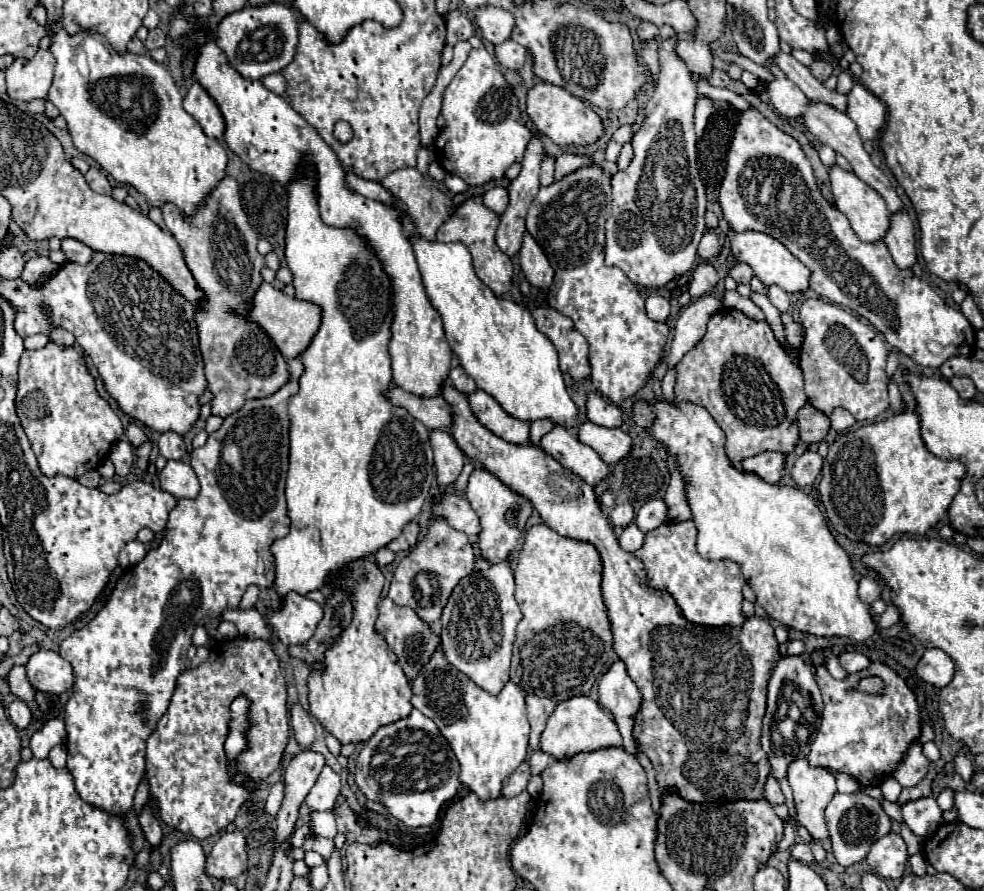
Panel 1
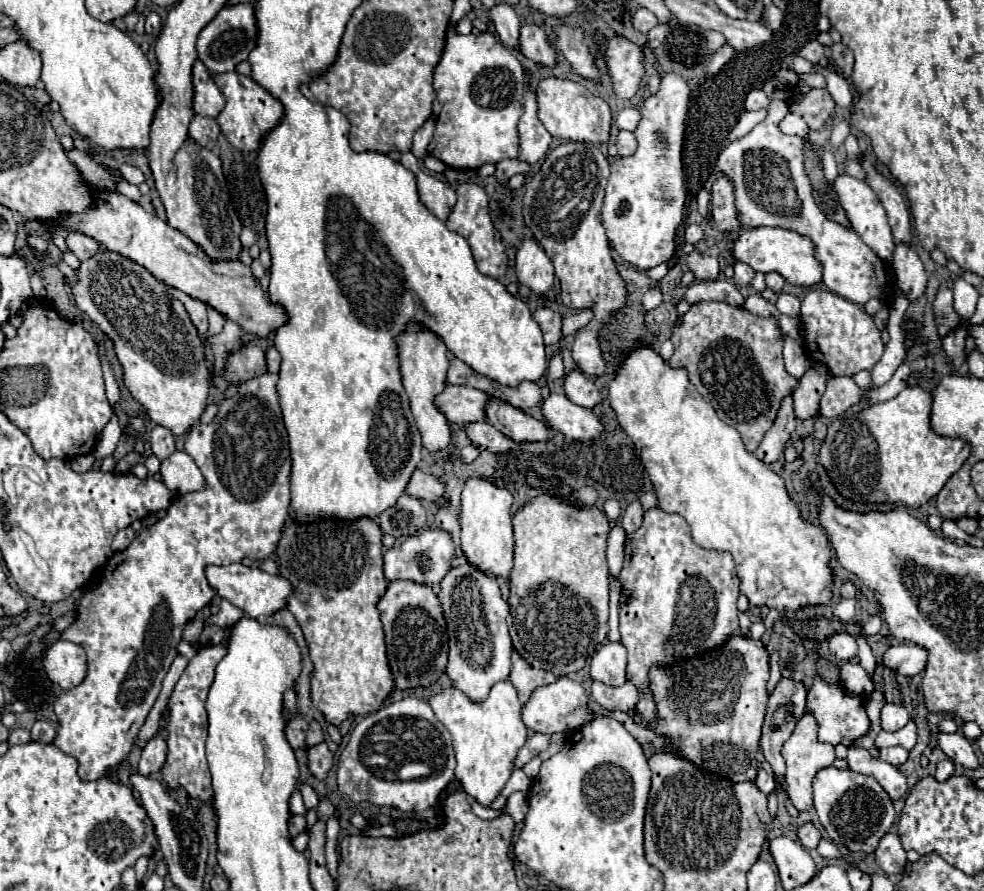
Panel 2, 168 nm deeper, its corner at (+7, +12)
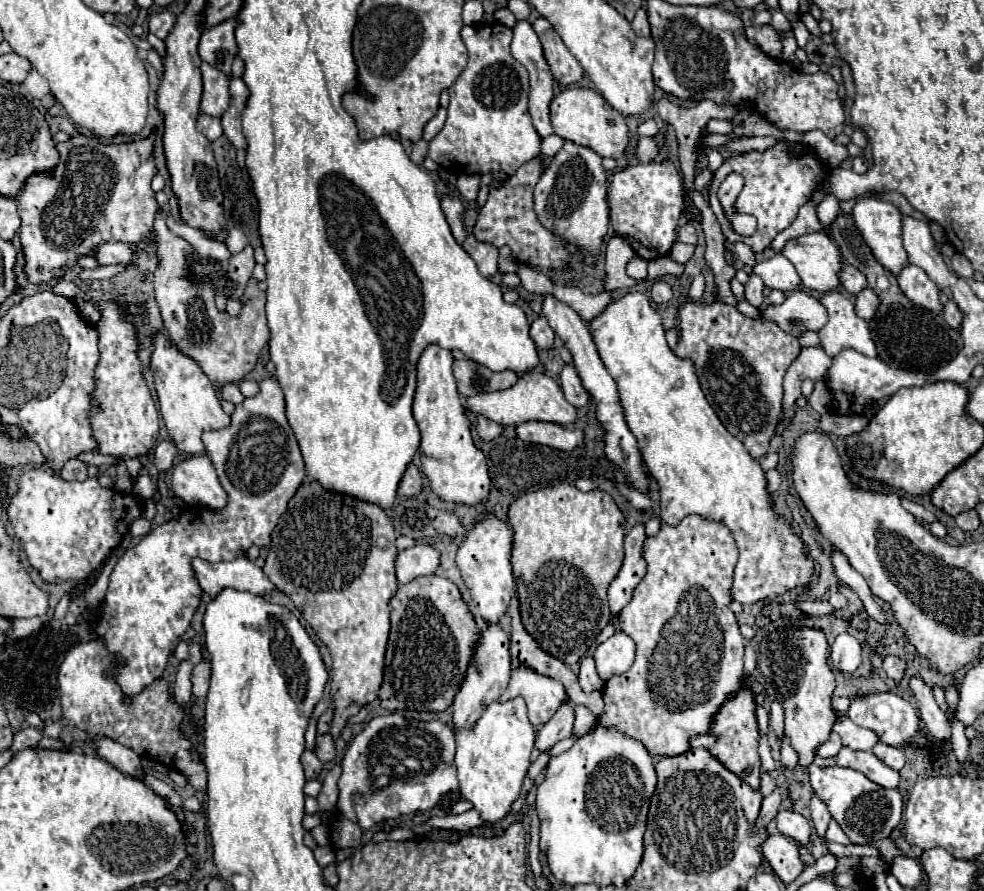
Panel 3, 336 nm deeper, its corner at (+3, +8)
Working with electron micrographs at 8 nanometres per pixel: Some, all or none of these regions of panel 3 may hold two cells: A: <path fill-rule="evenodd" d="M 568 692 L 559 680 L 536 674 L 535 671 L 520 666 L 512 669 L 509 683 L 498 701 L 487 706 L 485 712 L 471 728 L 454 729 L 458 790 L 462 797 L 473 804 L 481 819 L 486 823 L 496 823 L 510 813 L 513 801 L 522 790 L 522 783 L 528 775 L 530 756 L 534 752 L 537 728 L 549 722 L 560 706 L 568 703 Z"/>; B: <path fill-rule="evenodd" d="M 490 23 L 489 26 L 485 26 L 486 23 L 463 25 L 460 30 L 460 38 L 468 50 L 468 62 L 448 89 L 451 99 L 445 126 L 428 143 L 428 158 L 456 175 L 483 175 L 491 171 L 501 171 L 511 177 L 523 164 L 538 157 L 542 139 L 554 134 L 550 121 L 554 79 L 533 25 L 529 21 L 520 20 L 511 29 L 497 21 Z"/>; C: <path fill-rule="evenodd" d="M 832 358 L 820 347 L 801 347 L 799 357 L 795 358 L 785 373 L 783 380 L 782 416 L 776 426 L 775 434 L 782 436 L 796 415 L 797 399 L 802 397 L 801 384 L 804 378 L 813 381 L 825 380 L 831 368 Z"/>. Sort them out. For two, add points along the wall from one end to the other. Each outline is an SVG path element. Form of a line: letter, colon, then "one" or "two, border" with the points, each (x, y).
A: two, border (498, 701), (506, 701), (509, 698), (519, 696), (525, 703), (528, 721), (536, 728)
B: two, border (512, 29), (510, 53), (526, 70), (529, 80), (527, 113), (531, 125), (541, 139)
C: one

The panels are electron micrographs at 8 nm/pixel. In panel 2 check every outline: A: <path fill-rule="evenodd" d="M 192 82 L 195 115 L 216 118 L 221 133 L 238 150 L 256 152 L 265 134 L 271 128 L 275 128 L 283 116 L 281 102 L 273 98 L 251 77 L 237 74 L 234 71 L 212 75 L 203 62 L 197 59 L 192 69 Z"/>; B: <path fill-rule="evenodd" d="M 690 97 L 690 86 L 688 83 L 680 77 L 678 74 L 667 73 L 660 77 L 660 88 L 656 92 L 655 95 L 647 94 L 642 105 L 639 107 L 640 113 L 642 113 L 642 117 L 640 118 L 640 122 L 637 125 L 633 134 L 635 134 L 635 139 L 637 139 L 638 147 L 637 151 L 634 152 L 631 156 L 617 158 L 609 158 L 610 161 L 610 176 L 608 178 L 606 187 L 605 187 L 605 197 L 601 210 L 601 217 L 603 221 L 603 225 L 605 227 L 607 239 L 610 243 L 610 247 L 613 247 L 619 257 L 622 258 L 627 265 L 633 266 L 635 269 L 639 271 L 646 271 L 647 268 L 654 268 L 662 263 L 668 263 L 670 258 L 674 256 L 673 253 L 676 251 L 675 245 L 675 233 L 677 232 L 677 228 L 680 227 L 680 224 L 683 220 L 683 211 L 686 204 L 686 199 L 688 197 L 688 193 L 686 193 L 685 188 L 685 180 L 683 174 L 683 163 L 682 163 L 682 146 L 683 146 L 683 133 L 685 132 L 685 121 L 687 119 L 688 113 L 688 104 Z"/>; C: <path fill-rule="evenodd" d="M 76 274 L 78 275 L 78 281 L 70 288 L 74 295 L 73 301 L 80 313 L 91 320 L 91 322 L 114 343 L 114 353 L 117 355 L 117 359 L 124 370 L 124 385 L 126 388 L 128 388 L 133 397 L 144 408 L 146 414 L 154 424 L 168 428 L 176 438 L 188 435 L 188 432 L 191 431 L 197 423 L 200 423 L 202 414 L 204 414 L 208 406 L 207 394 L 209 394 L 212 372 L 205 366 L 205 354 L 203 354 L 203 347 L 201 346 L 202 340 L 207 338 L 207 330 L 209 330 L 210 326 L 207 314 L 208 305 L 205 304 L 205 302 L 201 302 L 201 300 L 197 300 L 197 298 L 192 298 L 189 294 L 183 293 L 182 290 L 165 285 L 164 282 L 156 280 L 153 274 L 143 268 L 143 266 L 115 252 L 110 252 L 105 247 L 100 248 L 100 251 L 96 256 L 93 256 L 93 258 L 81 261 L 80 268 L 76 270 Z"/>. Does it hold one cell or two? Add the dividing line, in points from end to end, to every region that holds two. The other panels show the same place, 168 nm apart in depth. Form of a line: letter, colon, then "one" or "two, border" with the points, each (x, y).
A: two, border (213, 75), (212, 80), (225, 100), (224, 106), (216, 117)
B: one
C: two, border (167, 285), (166, 291), (182, 304), (201, 341)

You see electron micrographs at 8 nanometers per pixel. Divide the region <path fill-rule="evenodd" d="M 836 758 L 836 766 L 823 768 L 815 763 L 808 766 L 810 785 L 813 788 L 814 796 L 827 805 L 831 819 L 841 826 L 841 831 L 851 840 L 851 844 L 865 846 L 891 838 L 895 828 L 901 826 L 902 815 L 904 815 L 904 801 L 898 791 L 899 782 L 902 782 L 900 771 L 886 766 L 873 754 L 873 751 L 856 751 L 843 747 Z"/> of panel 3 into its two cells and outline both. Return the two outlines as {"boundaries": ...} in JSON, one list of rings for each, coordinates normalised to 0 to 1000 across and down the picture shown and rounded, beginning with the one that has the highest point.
{"boundaries":[[[[857,838],[850,851],[851,860],[871,864],[896,884],[908,887],[915,884],[914,878],[917,878],[915,865],[900,860],[887,843],[870,843]]],[[[825,856],[821,860],[821,869],[827,893],[840,903],[845,919],[855,927],[865,947],[879,949],[905,941],[910,929],[916,927],[919,899],[913,887],[896,884],[875,866],[851,859],[836,862]]]]}

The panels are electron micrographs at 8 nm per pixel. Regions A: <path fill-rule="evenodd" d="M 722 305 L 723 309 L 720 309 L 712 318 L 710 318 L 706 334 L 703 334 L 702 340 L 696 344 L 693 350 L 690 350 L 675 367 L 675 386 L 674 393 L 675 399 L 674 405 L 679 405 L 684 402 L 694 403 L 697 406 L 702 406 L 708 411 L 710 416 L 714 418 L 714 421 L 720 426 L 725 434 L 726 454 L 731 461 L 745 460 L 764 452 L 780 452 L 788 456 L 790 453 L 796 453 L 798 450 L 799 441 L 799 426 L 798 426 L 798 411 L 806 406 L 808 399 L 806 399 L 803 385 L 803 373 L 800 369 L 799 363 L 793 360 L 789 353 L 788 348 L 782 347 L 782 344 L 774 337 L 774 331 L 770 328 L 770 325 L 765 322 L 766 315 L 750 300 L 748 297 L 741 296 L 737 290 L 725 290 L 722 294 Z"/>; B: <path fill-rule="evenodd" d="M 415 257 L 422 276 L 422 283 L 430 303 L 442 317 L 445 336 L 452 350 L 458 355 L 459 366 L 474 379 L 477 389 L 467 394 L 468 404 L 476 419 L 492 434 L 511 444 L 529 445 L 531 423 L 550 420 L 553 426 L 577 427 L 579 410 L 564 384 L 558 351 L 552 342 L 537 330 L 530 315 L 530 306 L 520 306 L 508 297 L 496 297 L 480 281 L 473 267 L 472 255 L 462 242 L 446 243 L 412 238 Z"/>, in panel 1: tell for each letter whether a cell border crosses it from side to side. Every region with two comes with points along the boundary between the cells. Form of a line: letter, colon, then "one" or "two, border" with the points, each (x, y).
A: two, border (723, 308), (737, 309), (754, 319), (764, 321)
B: two, border (477, 389), (485, 391), (513, 417), (530, 423)

